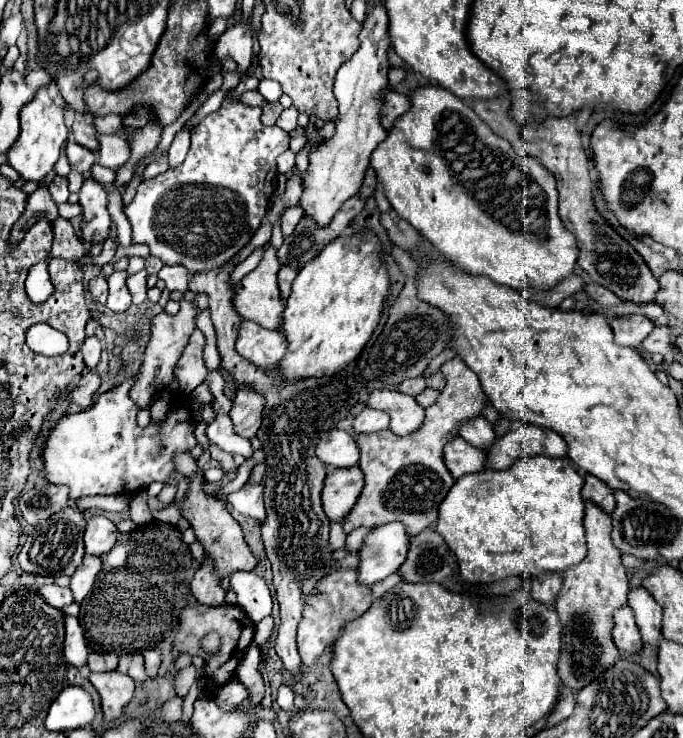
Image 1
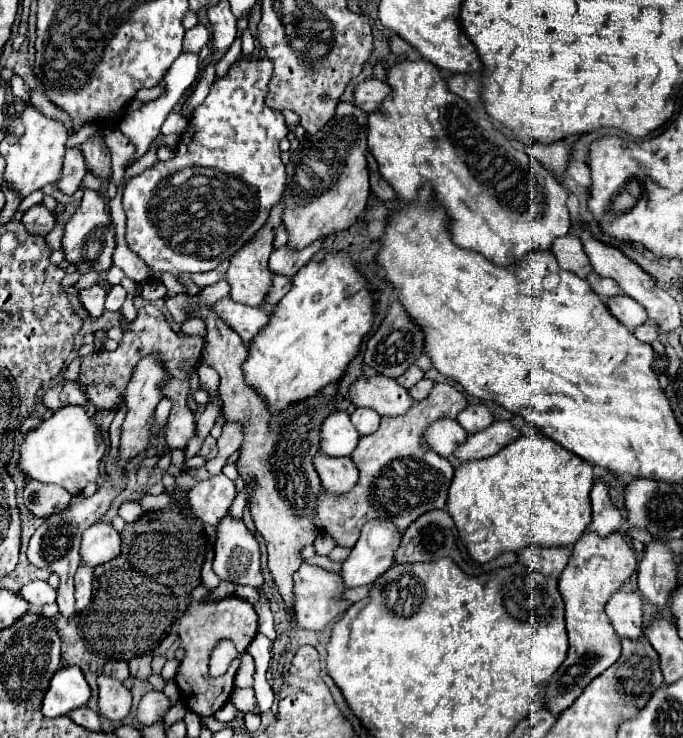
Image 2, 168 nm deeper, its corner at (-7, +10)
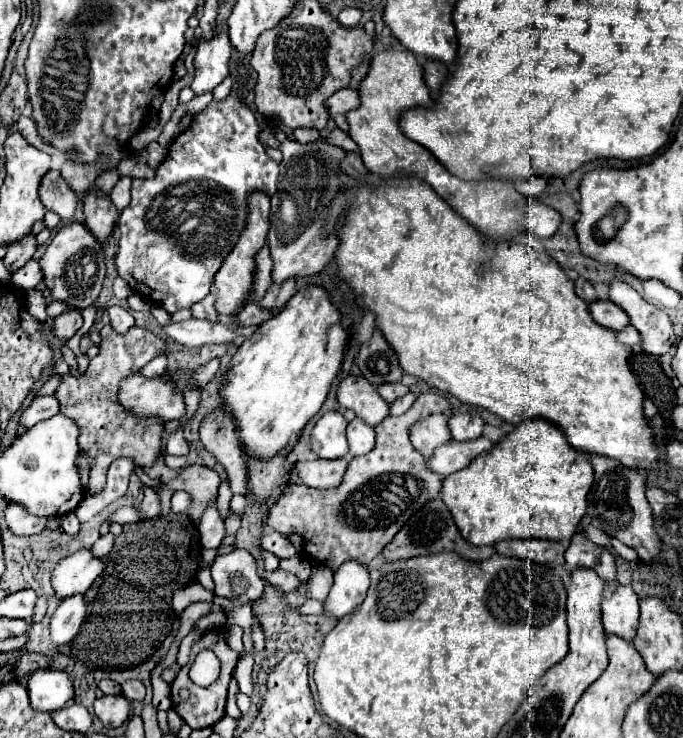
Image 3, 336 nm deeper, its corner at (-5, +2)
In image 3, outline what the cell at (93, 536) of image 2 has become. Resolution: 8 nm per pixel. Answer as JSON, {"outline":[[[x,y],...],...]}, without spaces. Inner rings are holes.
{"outline":[[[80,548],[74,554],[62,558],[52,572],[56,598],[62,600],[72,594],[84,594],[104,568],[104,560],[96,558],[92,554],[92,548]]]}

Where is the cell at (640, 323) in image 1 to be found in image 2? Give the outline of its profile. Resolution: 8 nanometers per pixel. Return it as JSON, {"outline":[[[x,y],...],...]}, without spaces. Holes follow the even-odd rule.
{"outline":[[[618,294],[616,298],[608,298],[606,308],[628,330],[634,330],[634,328],[642,326],[644,322],[648,322],[646,310],[638,302],[632,302],[632,298],[628,298],[624,294]]]}

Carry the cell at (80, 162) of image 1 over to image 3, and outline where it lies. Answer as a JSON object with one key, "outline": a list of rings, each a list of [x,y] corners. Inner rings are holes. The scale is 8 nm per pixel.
{"outline":[[[50,170],[44,178],[42,178],[42,186],[40,186],[40,198],[42,204],[56,212],[62,222],[70,222],[76,210],[76,202],[78,196],[76,192],[68,186],[68,182],[62,178],[62,174],[58,170]]]}

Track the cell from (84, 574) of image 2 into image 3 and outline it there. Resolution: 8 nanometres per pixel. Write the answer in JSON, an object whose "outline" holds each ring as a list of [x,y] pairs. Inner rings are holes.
{"outline":[[[74,594],[74,596],[68,596],[60,602],[60,606],[56,608],[54,616],[52,616],[52,622],[50,622],[50,632],[52,632],[52,642],[54,644],[66,644],[70,642],[82,622],[86,618],[86,600],[82,594]]]}

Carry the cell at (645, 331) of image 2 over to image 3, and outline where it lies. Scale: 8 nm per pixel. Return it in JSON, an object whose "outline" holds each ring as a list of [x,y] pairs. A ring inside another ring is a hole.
{"outline":[[[628,326],[626,330],[618,332],[618,340],[622,344],[628,344],[628,346],[638,346],[640,344],[640,336],[638,336],[638,330],[634,326]]]}

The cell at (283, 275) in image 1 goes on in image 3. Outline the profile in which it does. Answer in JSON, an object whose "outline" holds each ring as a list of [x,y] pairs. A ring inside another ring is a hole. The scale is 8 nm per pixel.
{"outline":[[[250,302],[244,306],[242,314],[238,314],[238,324],[240,326],[250,326],[250,324],[260,326],[262,322],[266,322],[270,318],[272,318],[272,310],[262,308],[258,302]]]}

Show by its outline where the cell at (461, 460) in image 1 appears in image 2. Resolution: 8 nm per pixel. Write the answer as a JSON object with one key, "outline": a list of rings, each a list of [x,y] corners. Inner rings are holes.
{"outline":[[[440,418],[432,422],[432,426],[428,426],[428,430],[424,432],[426,444],[444,458],[450,458],[452,452],[466,440],[466,436],[468,434],[464,432],[464,428],[452,418]]]}

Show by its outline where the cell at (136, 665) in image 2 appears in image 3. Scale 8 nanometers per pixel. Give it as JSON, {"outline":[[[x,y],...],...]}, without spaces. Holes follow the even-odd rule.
{"outline":[[[126,680],[122,684],[122,692],[128,700],[142,700],[144,698],[144,684],[140,680]]]}

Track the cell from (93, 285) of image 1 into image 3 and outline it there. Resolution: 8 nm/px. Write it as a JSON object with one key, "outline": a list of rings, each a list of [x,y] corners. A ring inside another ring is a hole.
{"outline":[[[68,308],[54,320],[54,332],[66,340],[72,338],[82,328],[82,324],[84,324],[82,312],[78,308]]]}

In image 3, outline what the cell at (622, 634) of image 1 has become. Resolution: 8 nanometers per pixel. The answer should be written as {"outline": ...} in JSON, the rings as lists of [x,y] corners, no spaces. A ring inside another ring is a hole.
{"outline":[[[618,586],[602,600],[602,622],[608,634],[632,642],[638,626],[638,616],[638,594],[630,586]]]}

